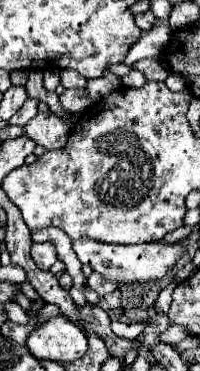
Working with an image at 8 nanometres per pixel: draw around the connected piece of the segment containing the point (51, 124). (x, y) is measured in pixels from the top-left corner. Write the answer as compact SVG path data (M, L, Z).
M39 113L37 117L33 117L27 125L25 125L25 133L41 147L45 147L47 151L53 149L61 149L67 143L69 137L69 125L63 123L57 115L49 113L43 115Z

